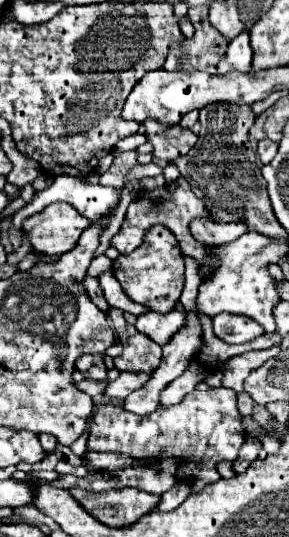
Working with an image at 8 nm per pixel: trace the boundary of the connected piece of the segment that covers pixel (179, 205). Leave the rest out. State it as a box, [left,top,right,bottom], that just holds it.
[110,177,210,278]

